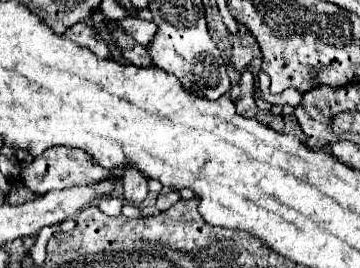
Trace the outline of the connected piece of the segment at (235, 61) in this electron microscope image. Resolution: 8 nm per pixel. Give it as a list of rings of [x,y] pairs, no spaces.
[[[238,25],[238,35],[232,37],[232,65],[234,65],[234,69],[238,73],[242,73],[244,67],[260,55],[262,53],[260,53],[256,39],[250,37],[250,31],[246,31],[246,27]]]

